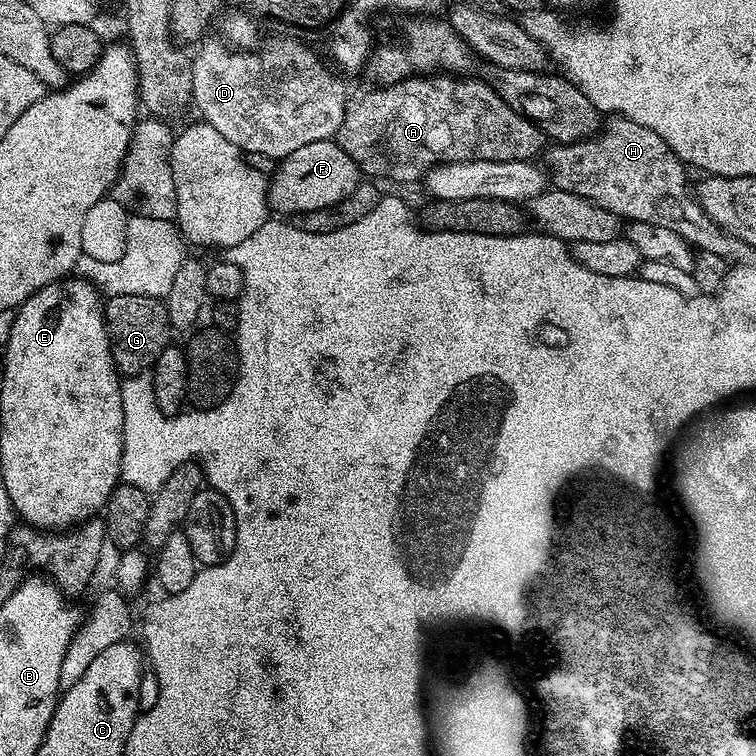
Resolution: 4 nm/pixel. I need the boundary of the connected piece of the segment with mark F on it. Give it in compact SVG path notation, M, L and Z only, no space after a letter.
M335 139L309 142L308 145L294 150L292 156L286 156L279 161L278 167L270 176L268 202L273 213L313 212L342 202L342 198L351 194L360 183L362 183L360 168Z

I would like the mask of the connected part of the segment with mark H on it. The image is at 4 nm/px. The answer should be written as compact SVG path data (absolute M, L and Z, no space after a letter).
M613 115L609 120L612 121L609 124L607 121L601 131L587 140L575 140L573 144L557 143L552 146L548 152L548 164L546 163L551 183L563 192L578 194L602 206L602 210L610 210L621 221L637 220L650 222L654 226L666 226L666 230L674 230L674 234L691 244L693 249L718 254L727 262L747 261L750 255L748 244L722 230L704 213L690 184L688 188L688 176L684 173L687 172L686 165L676 157L674 150L670 150L670 146L666 146L666 142L662 142L662 138L654 134L654 130L646 130L646 126L638 126L638 122L617 115Z

